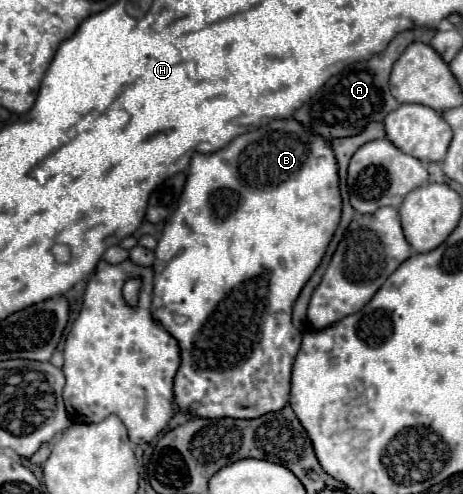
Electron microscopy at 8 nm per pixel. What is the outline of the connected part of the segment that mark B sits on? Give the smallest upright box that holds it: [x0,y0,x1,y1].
[152,119,342,419]

